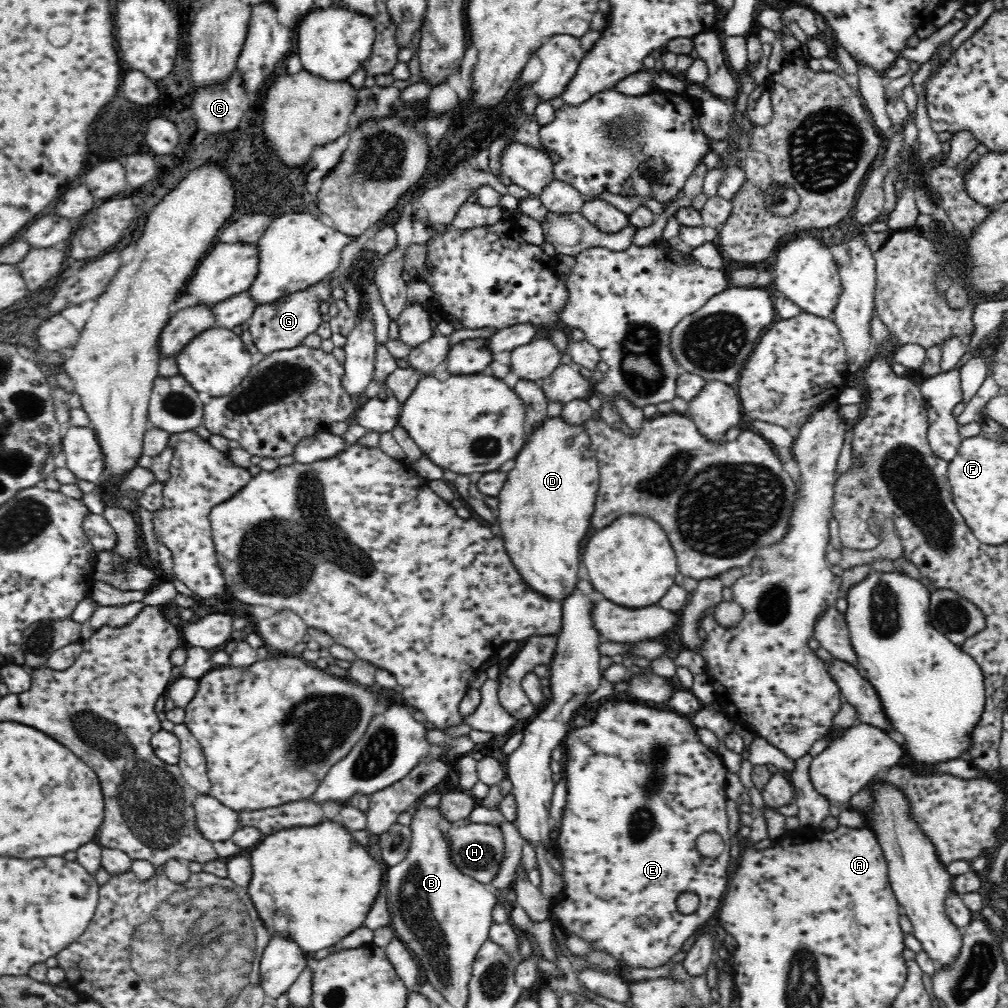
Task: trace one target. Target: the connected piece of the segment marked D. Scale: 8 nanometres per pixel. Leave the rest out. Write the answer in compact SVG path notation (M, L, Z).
M560 415L547 416L528 432L526 444L516 456L516 466L510 470L500 492L500 505L496 510L497 526L507 553L524 581L546 598L561 601L568 598L572 590L576 590L583 569L578 556L589 536L590 517L594 512L598 491L599 466L586 423L576 425Z

